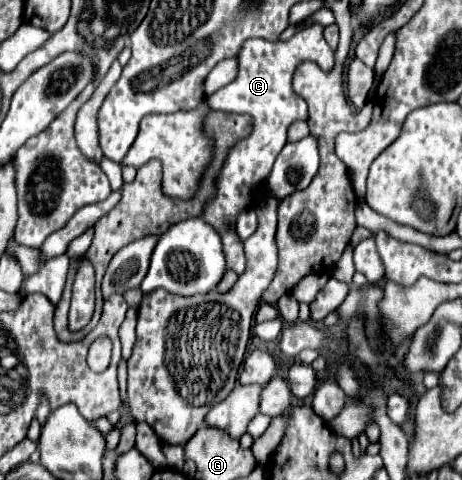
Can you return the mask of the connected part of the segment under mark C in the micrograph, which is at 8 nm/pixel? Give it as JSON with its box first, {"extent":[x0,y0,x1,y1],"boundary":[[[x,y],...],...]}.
{"extent":[203,24,335,274],"boundary":[[[309,24],[303,26],[291,40],[287,42],[267,42],[267,40],[247,40],[243,42],[239,54],[239,72],[237,78],[211,94],[207,98],[209,106],[213,110],[223,110],[231,114],[249,114],[255,122],[255,130],[251,132],[251,138],[245,138],[231,150],[227,156],[227,162],[219,174],[219,190],[215,192],[215,198],[205,206],[203,220],[209,222],[223,238],[223,248],[227,254],[227,268],[235,270],[237,274],[243,274],[245,270],[245,252],[243,252],[243,242],[237,236],[237,232],[231,226],[225,226],[225,220],[235,224],[237,216],[247,210],[255,208],[259,198],[265,198],[265,178],[271,172],[271,166],[279,154],[279,150],[287,142],[287,128],[295,120],[307,120],[307,102],[295,94],[293,90],[293,74],[297,66],[305,60],[316,62],[319,67],[328,72],[333,70],[335,60],[333,60],[333,50],[323,38],[323,26],[319,24]]]}

